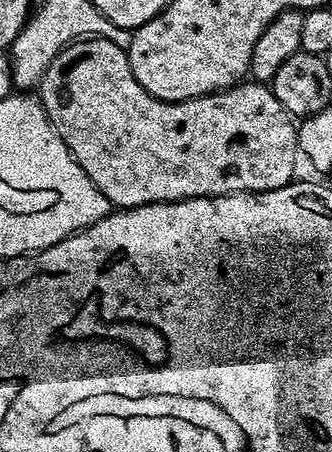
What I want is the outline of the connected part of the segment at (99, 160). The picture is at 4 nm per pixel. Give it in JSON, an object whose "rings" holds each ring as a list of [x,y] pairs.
{"rings":[[[87,37],[74,41],[51,59],[39,86],[39,100],[79,167],[117,209],[192,197],[275,191],[295,177],[293,168],[299,154],[294,118],[275,99],[268,84],[252,79],[195,99],[161,101],[135,79],[126,50],[102,37]]]}

